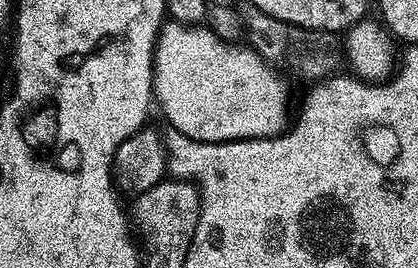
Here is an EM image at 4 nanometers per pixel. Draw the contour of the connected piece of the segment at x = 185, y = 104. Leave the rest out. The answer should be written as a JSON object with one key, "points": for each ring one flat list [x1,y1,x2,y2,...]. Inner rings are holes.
{"points":[[169,19,157,32,157,44,153,46,153,96,156,104,161,104,161,113,169,120,168,124,196,141,247,141,255,137,276,137,284,133,290,124,291,113,289,117,289,85,280,76,284,77,274,66,264,61,256,49,245,43,225,41,219,35,212,33,204,24,184,25]]}

